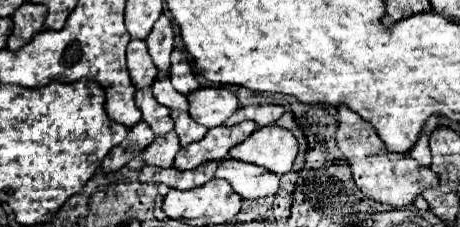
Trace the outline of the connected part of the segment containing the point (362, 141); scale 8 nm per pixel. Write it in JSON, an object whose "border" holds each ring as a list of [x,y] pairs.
{"border":[[[344,106],[344,108],[338,108],[338,116],[340,116],[338,132],[336,132],[338,148],[342,150],[344,160],[352,168],[352,178],[354,178],[356,186],[362,190],[362,194],[366,198],[400,210],[408,204],[414,204],[414,200],[426,188],[438,186],[438,176],[430,168],[420,166],[416,160],[412,160],[408,156],[396,156],[394,152],[388,152],[386,144],[380,140],[376,130],[368,122],[360,120],[360,116],[356,116],[356,112],[352,112],[350,108]]]}

